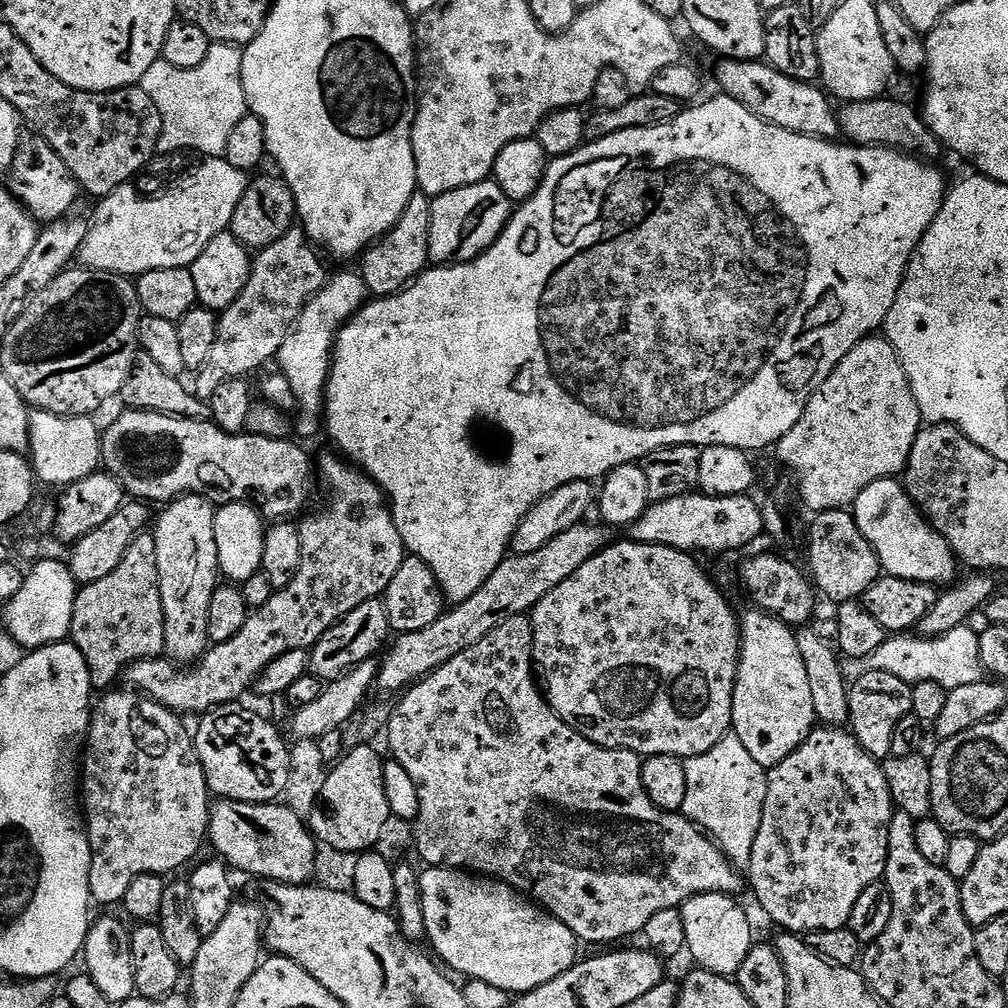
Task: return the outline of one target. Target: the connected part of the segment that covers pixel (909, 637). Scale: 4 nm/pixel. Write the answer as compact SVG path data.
M972 626L955 628L950 634L921 638L916 634L896 634L884 641L882 647L870 658L870 668L873 672L885 672L902 678L906 683L915 685L918 683L938 683L945 689L958 686L970 686L970 682L978 682L982 679L982 669L978 658L978 632Z

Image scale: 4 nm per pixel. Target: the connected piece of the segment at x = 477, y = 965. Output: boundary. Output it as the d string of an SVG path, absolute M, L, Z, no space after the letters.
M428 866L420 872L420 893L431 951L468 980L481 980L506 993L519 994L558 978L578 963L576 935L500 880L481 878L459 868Z

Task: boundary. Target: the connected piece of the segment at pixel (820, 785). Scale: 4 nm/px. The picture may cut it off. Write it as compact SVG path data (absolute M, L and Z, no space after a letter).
M817 726L804 744L767 769L762 826L754 838L754 854L746 880L760 908L788 934L809 934L848 927L848 919L866 886L881 883L886 870L888 839L894 805L881 761L862 750L851 731Z

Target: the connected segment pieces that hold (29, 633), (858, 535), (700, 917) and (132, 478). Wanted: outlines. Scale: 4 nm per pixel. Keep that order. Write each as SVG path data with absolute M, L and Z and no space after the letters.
M41 558L35 561L31 568L25 575L22 590L18 590L15 598L7 601L5 608L8 609L4 612L3 627L25 650L65 643L72 634L77 582L63 559Z
M835 508L819 513L813 520L816 521L808 532L807 567L819 595L823 599L825 596L828 600L836 600L837 605L845 604L848 600L860 600L882 575L878 554L862 530L858 530L856 517L851 511Z
M720 892L696 895L694 898L681 905L683 922L685 923L687 938L687 953L699 963L703 971L716 973L719 976L731 977L741 968L754 943L752 926L745 910L737 903L735 897L723 895Z
M124 410L121 411L121 413L121 416L118 417L109 428L105 427L103 429L100 437L100 458L103 471L113 476L116 481L124 487L125 493L127 493L129 497L135 498L137 501L151 502L153 505L156 503L160 504L159 506L164 506L173 500L177 500L179 496L205 496L207 500L212 501L213 505L223 506L237 502L253 502L252 500L257 500L260 504L269 503L265 506L264 512L268 516L276 516L272 518L292 518L295 512L302 511L308 504L308 495L312 492L312 484L314 488L314 460L308 457L306 449L299 448L294 441L288 440L289 438L272 439L268 436L257 434L233 434L224 432L208 418L187 420L185 416L167 416L166 414L133 412L131 410Z

